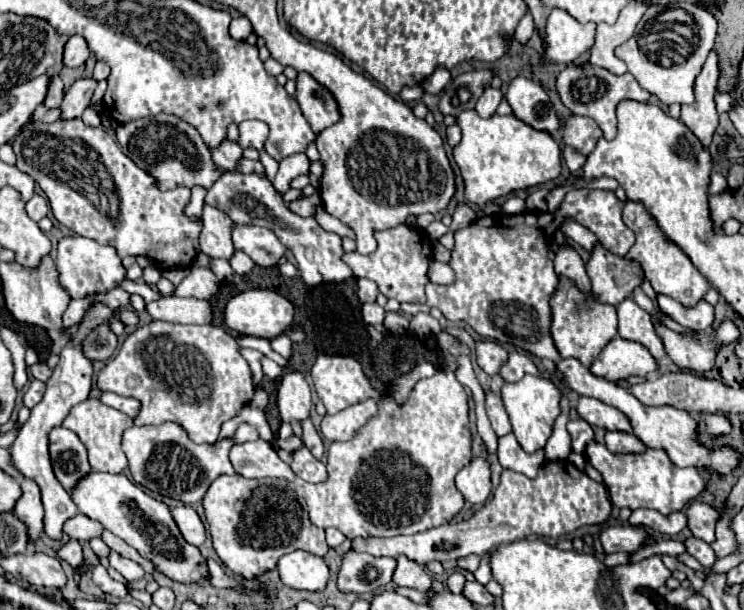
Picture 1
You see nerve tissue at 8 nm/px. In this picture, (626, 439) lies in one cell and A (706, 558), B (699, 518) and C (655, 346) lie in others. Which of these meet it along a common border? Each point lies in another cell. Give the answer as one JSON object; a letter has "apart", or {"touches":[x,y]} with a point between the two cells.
{"A":"apart","B":"apart","C":"apart"}

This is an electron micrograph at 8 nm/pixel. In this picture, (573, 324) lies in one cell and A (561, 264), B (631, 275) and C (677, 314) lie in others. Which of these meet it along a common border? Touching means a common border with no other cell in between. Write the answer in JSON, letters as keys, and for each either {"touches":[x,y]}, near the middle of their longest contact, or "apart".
{"A":{"touches":[575,283]},"B":{"touches":[602,301]},"C":"apart"}

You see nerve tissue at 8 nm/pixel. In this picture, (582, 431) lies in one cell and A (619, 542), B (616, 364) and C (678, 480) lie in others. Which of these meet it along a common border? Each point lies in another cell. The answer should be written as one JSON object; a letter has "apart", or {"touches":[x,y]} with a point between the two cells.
{"A":"apart","B":"apart","C":{"touches":[586,447]}}

